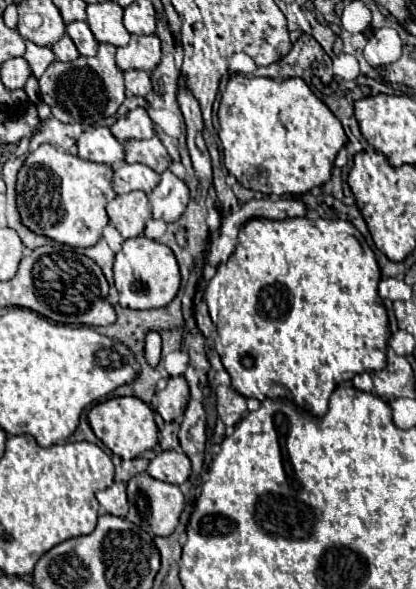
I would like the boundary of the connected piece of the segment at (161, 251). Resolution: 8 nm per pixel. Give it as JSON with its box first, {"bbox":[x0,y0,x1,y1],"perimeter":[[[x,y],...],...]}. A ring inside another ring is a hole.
{"bbox":[113,235,181,309],"perimeter":[[[143,235],[127,239],[123,243],[123,249],[115,257],[113,273],[115,273],[115,287],[119,291],[119,305],[129,309],[165,307],[177,295],[181,283],[179,265],[173,251],[167,245],[147,239]]]}

